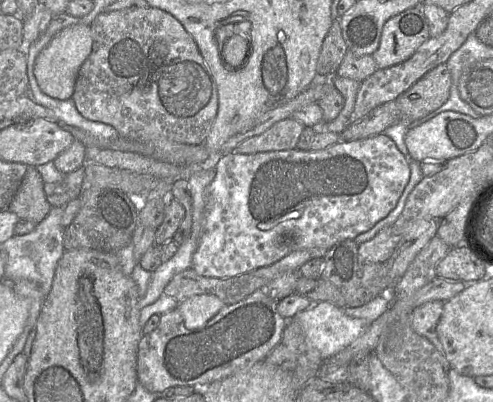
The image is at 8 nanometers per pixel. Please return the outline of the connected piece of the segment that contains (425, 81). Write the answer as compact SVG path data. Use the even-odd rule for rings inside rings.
M446 63L427 72L396 99L402 121L413 122L440 108L448 100L450 88Z

